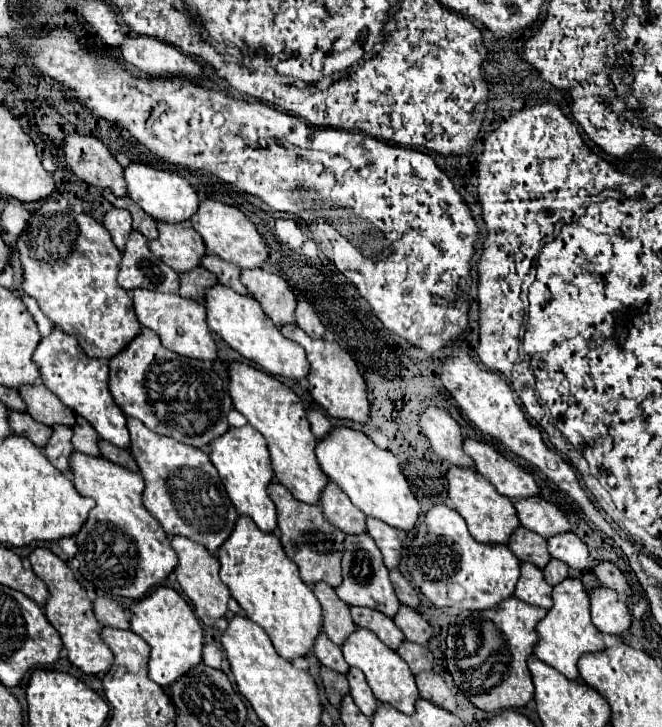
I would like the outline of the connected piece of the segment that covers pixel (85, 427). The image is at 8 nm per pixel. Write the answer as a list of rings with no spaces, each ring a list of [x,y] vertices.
[[[76,415],[76,423],[72,427],[72,445],[76,451],[80,453],[86,453],[86,455],[92,455],[92,457],[98,457],[100,451],[98,451],[98,433],[94,431],[94,427],[80,415]]]

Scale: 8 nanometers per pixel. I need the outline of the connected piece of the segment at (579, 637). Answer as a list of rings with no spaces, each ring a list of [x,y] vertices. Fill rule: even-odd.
[[[568,577],[552,589],[552,607],[548,609],[546,617],[536,625],[536,635],[538,643],[534,645],[534,655],[550,667],[558,669],[568,679],[578,679],[576,663],[580,655],[604,649],[604,643],[600,641],[600,637],[596,637],[596,627],[590,621],[588,593],[584,591],[580,579]]]

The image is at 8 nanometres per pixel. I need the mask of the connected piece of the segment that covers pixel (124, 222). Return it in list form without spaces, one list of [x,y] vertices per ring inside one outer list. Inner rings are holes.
[[[110,209],[106,215],[104,215],[104,227],[110,231],[112,235],[112,241],[114,245],[122,251],[126,241],[128,241],[128,235],[132,231],[132,217],[126,209]]]

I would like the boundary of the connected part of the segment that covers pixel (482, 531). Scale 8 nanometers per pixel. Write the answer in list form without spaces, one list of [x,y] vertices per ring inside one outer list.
[[[452,465],[446,473],[446,479],[448,479],[448,497],[454,509],[468,523],[472,537],[480,543],[508,543],[510,533],[520,525],[514,503],[508,497],[500,495],[478,471],[470,467]]]

